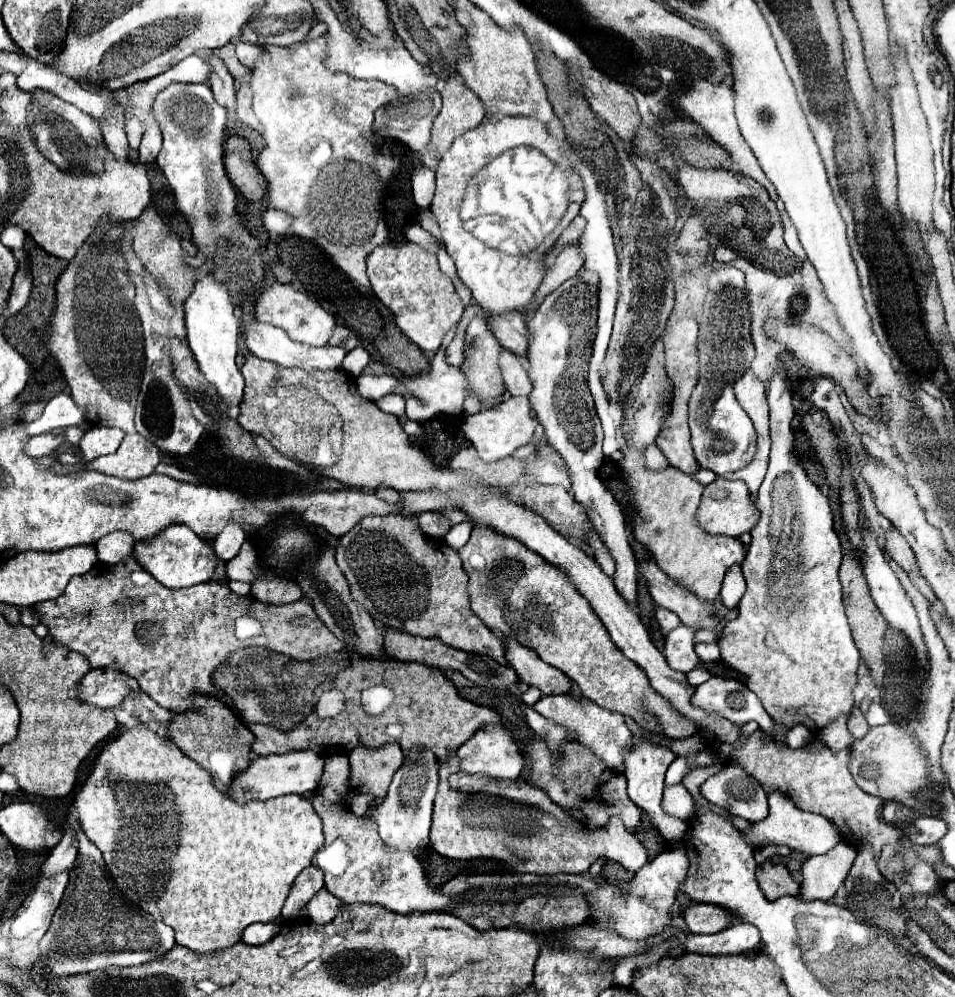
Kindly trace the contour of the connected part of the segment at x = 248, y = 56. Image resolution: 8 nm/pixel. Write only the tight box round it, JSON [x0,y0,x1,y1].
[235,41,261,69]

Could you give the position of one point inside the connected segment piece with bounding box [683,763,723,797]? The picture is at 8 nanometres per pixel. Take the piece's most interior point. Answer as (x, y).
(693, 779)

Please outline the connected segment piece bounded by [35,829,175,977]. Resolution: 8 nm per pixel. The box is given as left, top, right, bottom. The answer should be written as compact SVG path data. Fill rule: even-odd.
M77 829L77 839L81 839L81 847L71 869L69 885L53 915L51 927L39 945L39 957L35 961L39 973L61 977L107 967L133 967L161 959L169 953L175 947L173 929L155 921L139 907L131 909L131 903L113 883L101 851L87 839L83 829Z

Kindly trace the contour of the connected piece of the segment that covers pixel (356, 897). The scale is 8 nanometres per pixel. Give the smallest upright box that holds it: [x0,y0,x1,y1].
[305,793,455,913]

